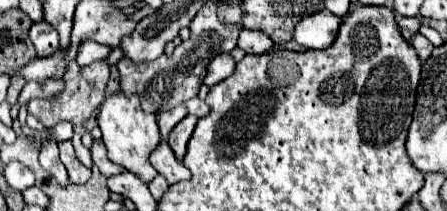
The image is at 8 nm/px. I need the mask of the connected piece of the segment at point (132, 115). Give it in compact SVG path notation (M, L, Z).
M117 92L103 100L99 116L97 116L97 124L103 132L103 142L107 146L109 160L123 166L127 172L139 176L143 182L149 184L157 176L157 170L149 164L149 156L161 142L155 114L145 114L139 106L137 96L125 98L123 92Z

